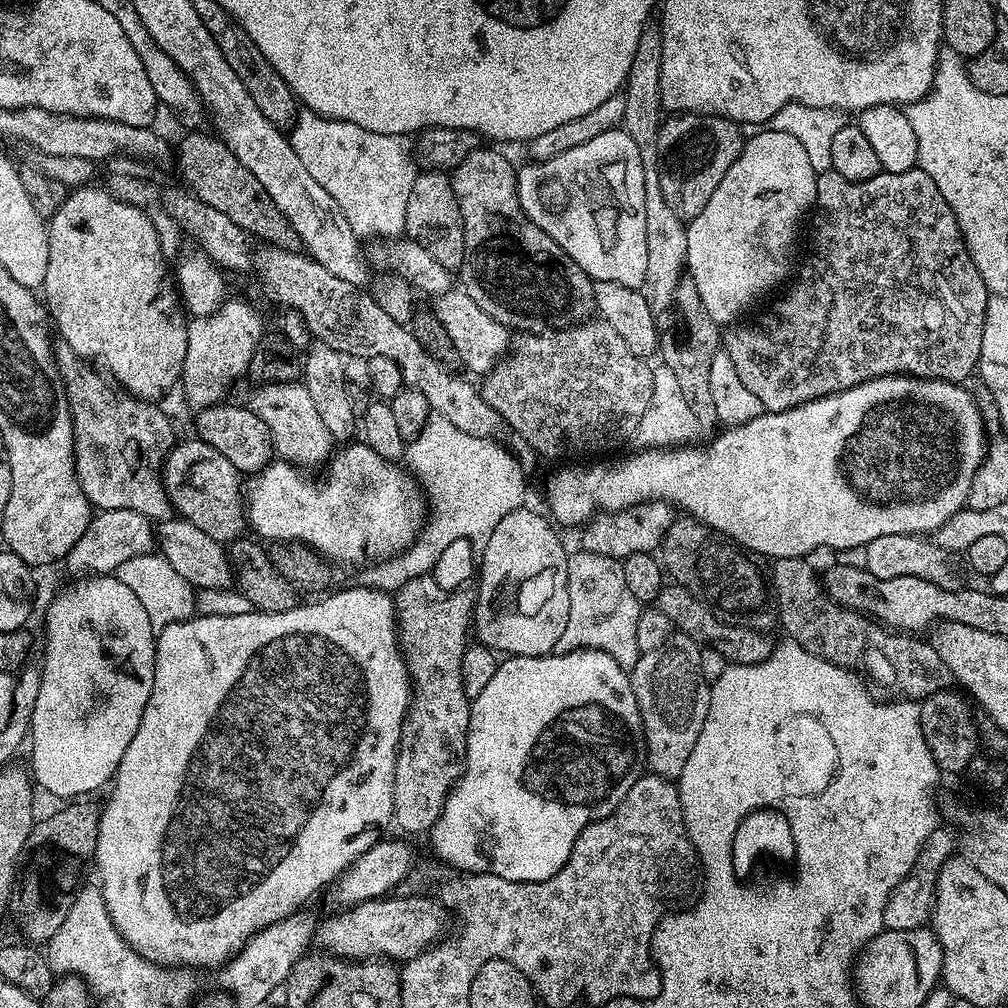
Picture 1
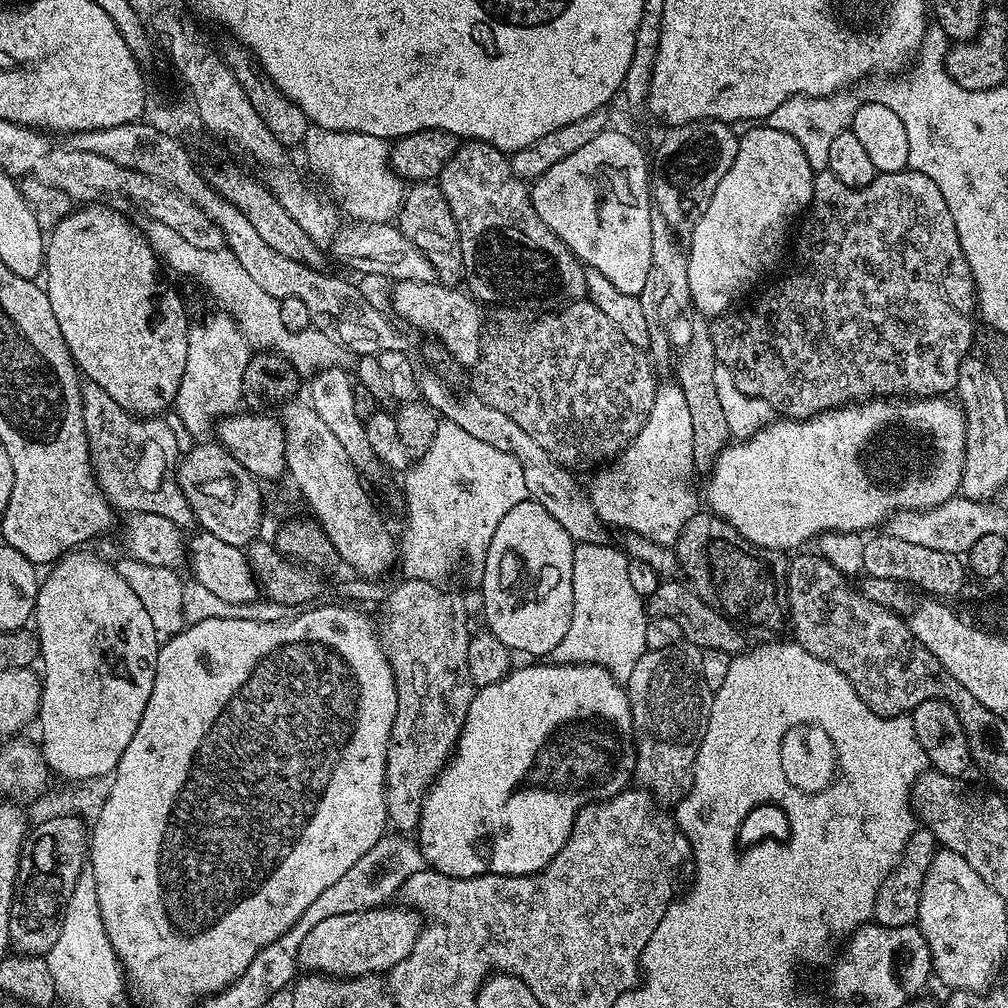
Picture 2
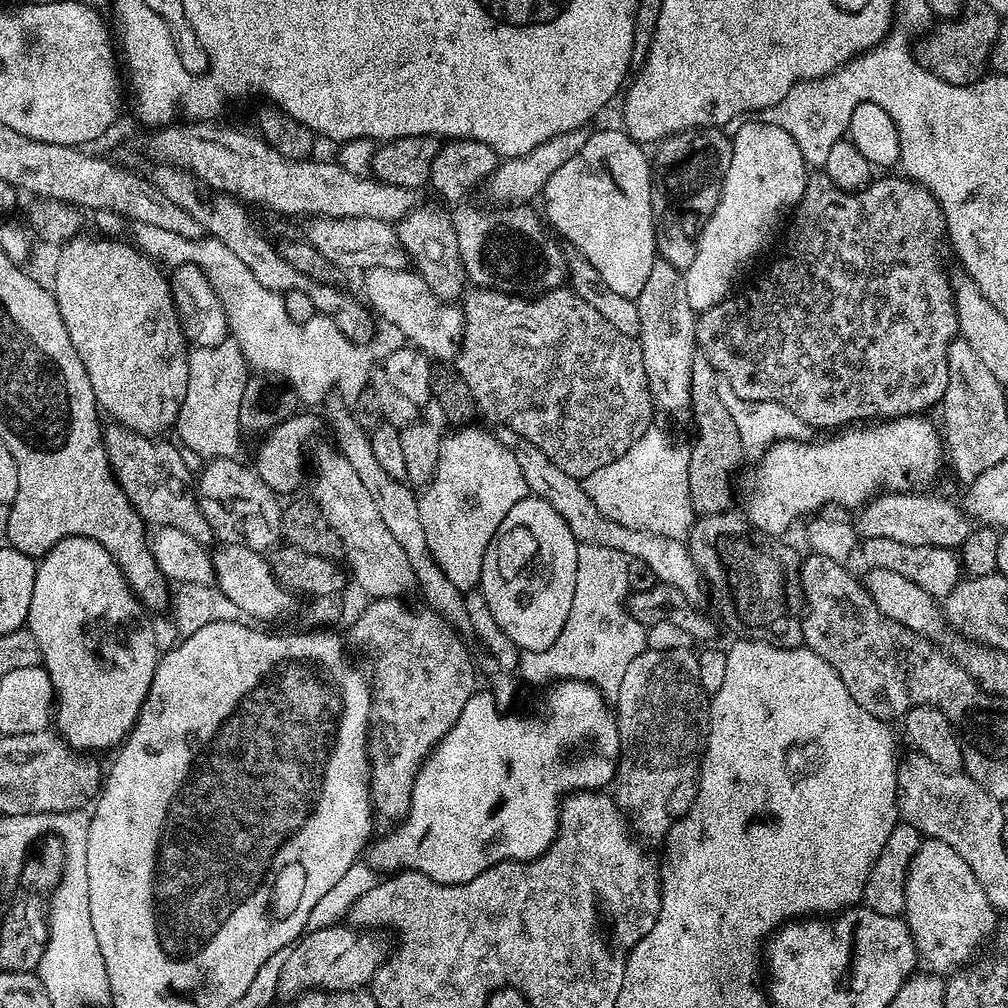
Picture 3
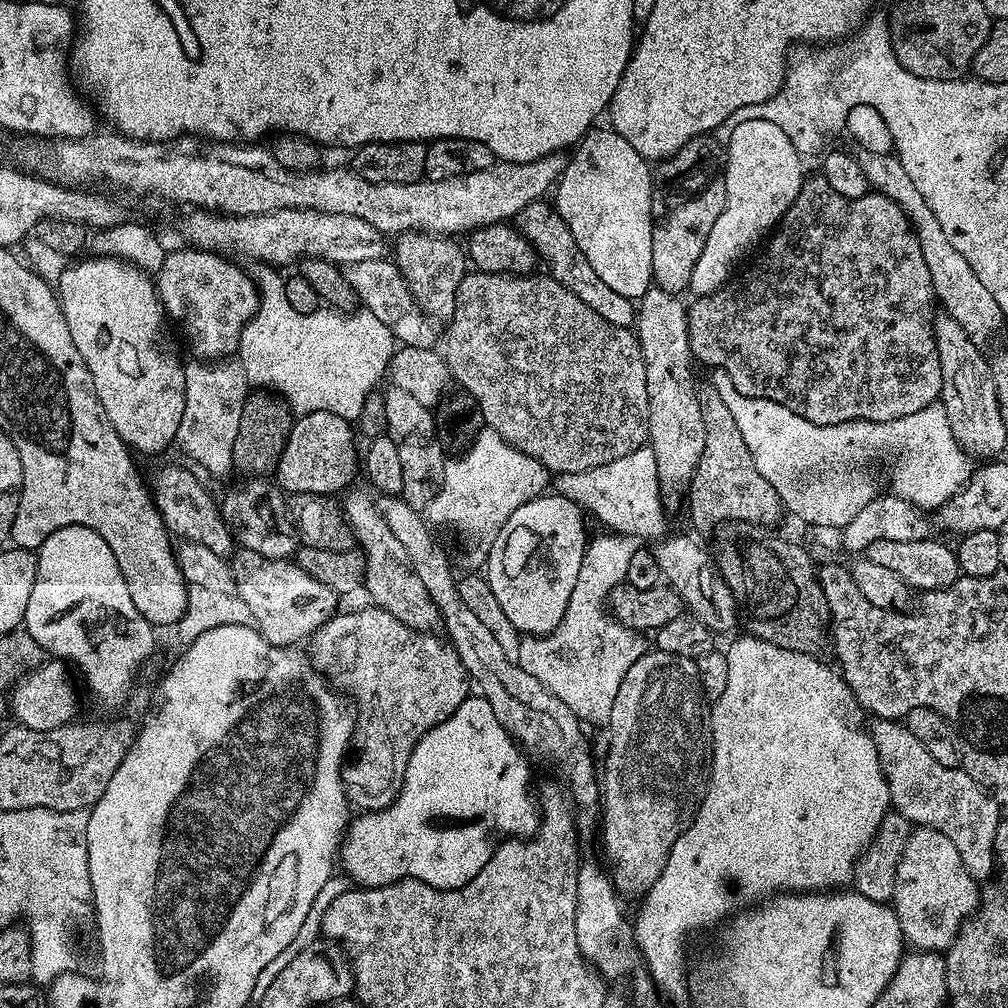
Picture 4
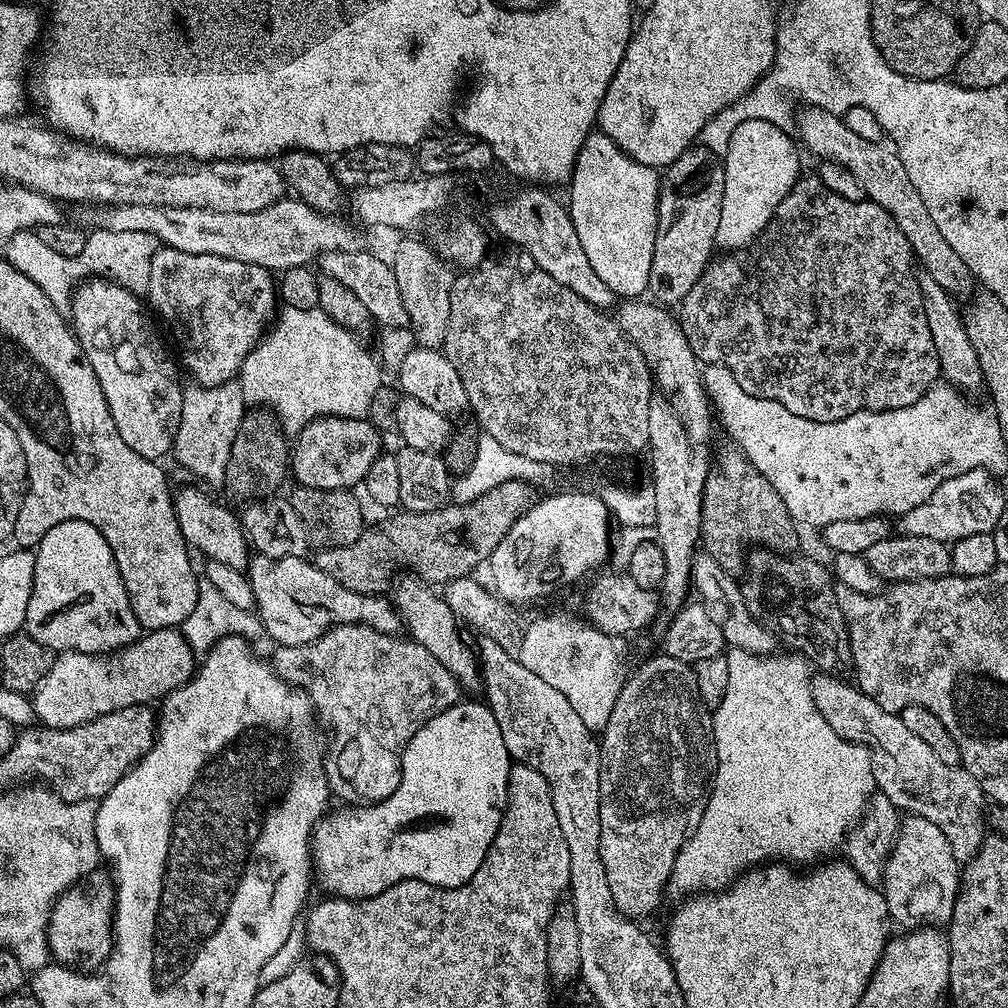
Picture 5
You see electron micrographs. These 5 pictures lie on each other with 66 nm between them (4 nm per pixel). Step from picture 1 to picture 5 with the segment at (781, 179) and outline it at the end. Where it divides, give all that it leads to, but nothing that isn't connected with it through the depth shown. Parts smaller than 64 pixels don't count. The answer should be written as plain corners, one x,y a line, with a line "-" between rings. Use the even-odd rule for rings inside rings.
761,120
742,122
734,130
728,151
722,157
724,193
722,218
718,218
717,249
745,248
747,244
753,243
778,210
778,202
790,194
800,179
802,169
800,156
796,153
798,144
788,135
785,129

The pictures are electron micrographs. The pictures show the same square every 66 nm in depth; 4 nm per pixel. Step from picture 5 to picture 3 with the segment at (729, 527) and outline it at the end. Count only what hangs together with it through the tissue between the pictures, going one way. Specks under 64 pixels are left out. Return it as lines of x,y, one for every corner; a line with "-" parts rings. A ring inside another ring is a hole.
697,354
690,370
690,417
696,423
696,441
691,441
688,454
688,481
690,482
690,502
697,517
713,516
719,512
729,511
732,504
732,475
740,468
740,463
746,460
746,453
742,446
742,437
738,435
738,426
734,426
734,417
726,402
718,391
718,382
721,377
714,366
705,356

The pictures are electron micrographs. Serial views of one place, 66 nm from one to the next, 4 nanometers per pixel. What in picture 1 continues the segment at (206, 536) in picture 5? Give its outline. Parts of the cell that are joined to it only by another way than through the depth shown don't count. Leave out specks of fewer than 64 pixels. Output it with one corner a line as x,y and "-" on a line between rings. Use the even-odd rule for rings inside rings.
60,342
55,345
54,355
60,377
64,383
64,393
70,406
72,425
74,426
74,454
76,480
80,483
82,494
92,504
93,509
121,508
138,510
138,514
147,516
153,522
171,520
174,509
164,489
161,468
165,455
172,451
178,435
172,429
172,420
151,400
140,400
117,386
107,375
101,374
88,361
82,359
70,346

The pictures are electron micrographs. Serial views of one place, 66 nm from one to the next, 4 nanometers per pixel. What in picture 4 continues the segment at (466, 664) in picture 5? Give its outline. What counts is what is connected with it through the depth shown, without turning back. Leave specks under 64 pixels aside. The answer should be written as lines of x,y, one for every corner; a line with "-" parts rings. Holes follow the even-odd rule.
351,492
343,497
345,500
342,500
342,511
352,531
353,541
364,554
363,591
368,592
372,599
369,601
375,607
394,614
398,622
419,632
435,633
441,627
440,611
438,606
434,606
426,586
422,586
418,574
414,574
414,566
406,554
406,549
402,547
402,542
398,542
398,538
394,538
394,530
386,526
373,497
368,497
364,492

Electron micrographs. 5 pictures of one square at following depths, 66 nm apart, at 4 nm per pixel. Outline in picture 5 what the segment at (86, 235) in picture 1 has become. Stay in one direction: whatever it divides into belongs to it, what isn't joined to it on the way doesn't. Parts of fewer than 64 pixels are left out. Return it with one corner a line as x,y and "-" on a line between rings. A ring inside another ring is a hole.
89,278
73,291
70,324
90,366
94,366
94,374
98,374
102,394
106,394
106,406
110,406
110,414
114,418
114,426
118,426
118,434
122,434
122,442
126,442
134,454
160,462
175,446
175,435
182,420
185,385
180,384
181,369
173,353
171,356
167,346
160,341
151,319
153,317
146,311
145,301
112,280

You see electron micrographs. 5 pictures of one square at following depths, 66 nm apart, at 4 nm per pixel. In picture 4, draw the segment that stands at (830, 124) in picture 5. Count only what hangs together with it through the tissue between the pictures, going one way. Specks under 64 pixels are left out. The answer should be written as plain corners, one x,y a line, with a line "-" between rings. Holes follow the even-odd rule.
861,151
858,159
862,166
862,174
866,174
869,189
882,193
886,198
898,202
898,206
906,214
906,218
911,222
912,229
916,232
918,246
922,246
922,258
926,261
926,270
930,270
932,279
932,291
935,299
940,304
943,311
970,338
975,344
987,345
986,342
991,336
996,336
1000,332
1000,327
1006,324
1006,318
1002,310
998,310
998,302
994,302
994,297
987,292
986,286
978,279
978,274
970,270
970,262
954,250
954,245
947,240
946,233
942,231
942,225
938,218
934,218
934,210
926,206
926,198
922,198
922,193
914,187
910,174
906,174
906,166
903,160
899,160
894,154
870,154

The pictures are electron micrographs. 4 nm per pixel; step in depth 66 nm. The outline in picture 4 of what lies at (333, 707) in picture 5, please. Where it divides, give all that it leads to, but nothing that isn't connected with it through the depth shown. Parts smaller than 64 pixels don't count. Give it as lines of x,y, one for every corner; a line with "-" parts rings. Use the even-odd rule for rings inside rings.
375,606
367,607
368,608
362,609
361,612
341,611
339,614
330,617
320,629
312,633
310,637
310,645
312,644
310,659
316,671
327,677
333,688
339,690
341,693
347,694
354,701
356,730
352,734
350,759
345,763
340,773
340,777
344,783
344,792
348,795
349,805
356,807
357,804
360,810
364,812
380,812
384,808
392,805
398,798
404,785
404,775
406,774
406,768
410,762
410,756
414,750
414,746
418,746
420,739
424,737
431,728
438,726
442,722
446,722
446,718
450,718
450,714
454,714
454,710
458,710
458,706
462,706
462,702
470,694
470,681
468,679
468,671
462,666
460,655
453,650
451,643
445,642
443,639
440,641
438,638
439,635
430,632
419,632
410,626
406,626
402,622
398,622
398,618
394,618
394,614
390,614
386,610

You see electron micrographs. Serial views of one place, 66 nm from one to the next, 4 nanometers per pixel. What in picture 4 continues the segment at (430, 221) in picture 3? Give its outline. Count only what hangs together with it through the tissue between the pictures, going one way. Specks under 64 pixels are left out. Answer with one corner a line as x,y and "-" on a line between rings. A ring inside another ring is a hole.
401,232
395,237
396,256
394,262
398,270
404,275
404,281
407,282
408,288
412,292
416,305
430,317
451,318
454,314
455,298
458,295
458,286
462,278
466,275
466,252
463,247
460,248
455,243
455,239
446,236
437,236
430,232

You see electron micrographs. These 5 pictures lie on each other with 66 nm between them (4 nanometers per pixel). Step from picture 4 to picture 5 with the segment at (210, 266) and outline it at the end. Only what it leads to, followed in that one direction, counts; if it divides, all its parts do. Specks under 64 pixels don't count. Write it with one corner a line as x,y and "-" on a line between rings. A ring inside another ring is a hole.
160,246
150,262
150,286
146,300
151,311
168,323
180,347
179,363
186,372
188,367
192,380
202,387
214,387
239,377
246,354
250,354
250,350
254,350
269,331
270,321
278,312
278,284
271,271
250,262
235,261
217,254
188,254

